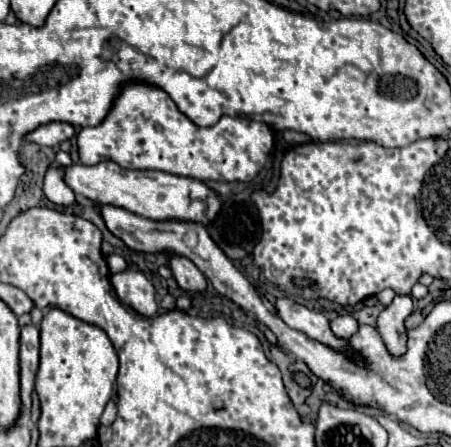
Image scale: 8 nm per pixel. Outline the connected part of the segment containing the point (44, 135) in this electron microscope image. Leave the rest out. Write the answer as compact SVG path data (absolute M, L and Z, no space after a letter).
M48 123L48 125L42 125L38 127L36 131L32 131L26 139L28 141L34 141L38 145L60 145L62 141L68 141L74 137L74 127L70 123Z

